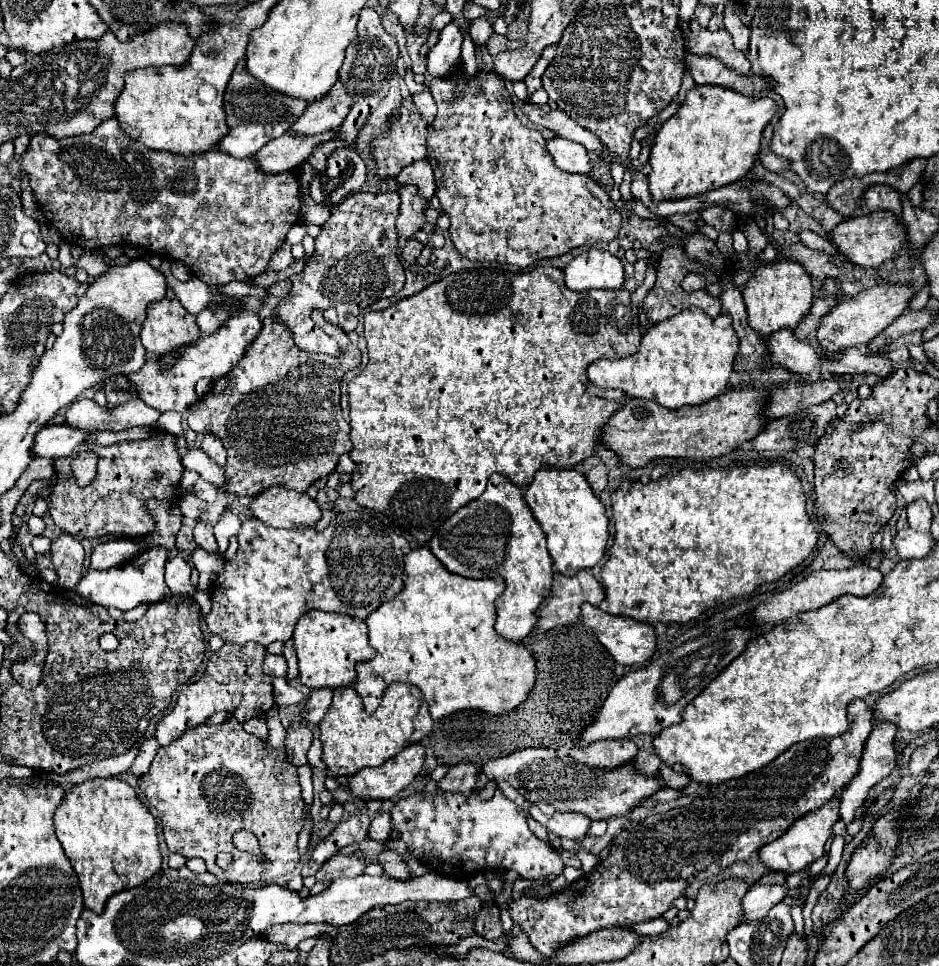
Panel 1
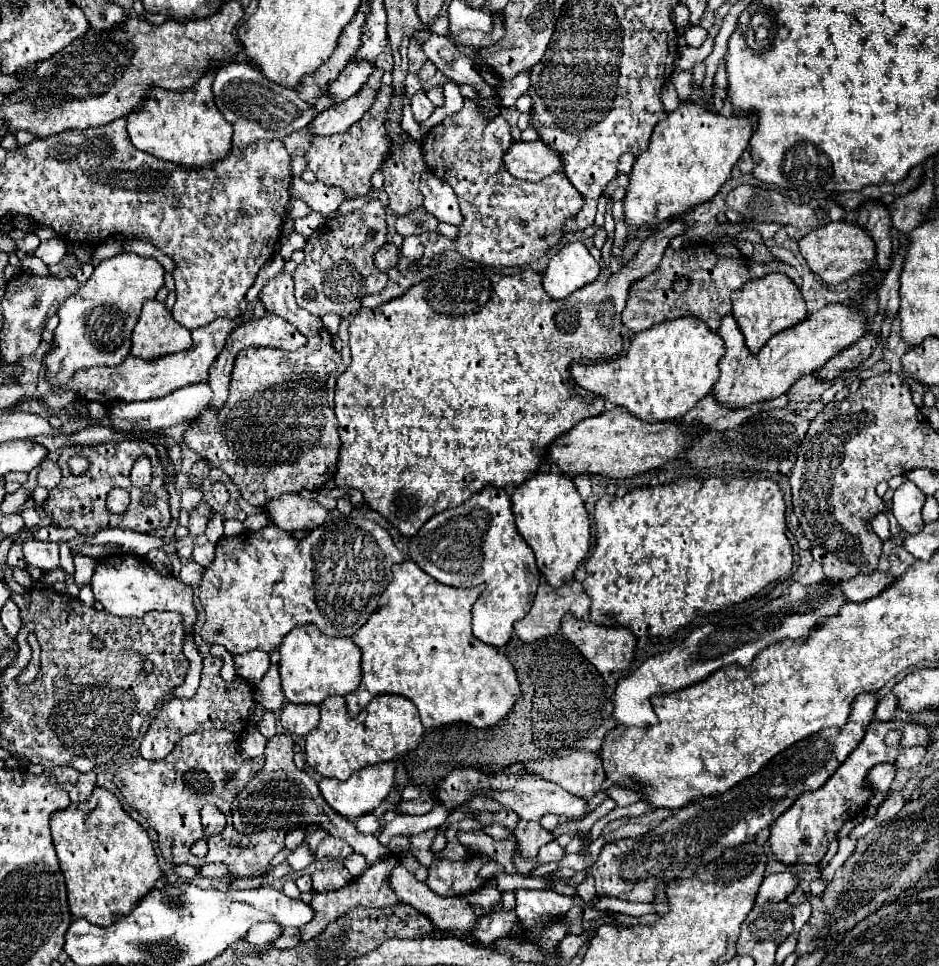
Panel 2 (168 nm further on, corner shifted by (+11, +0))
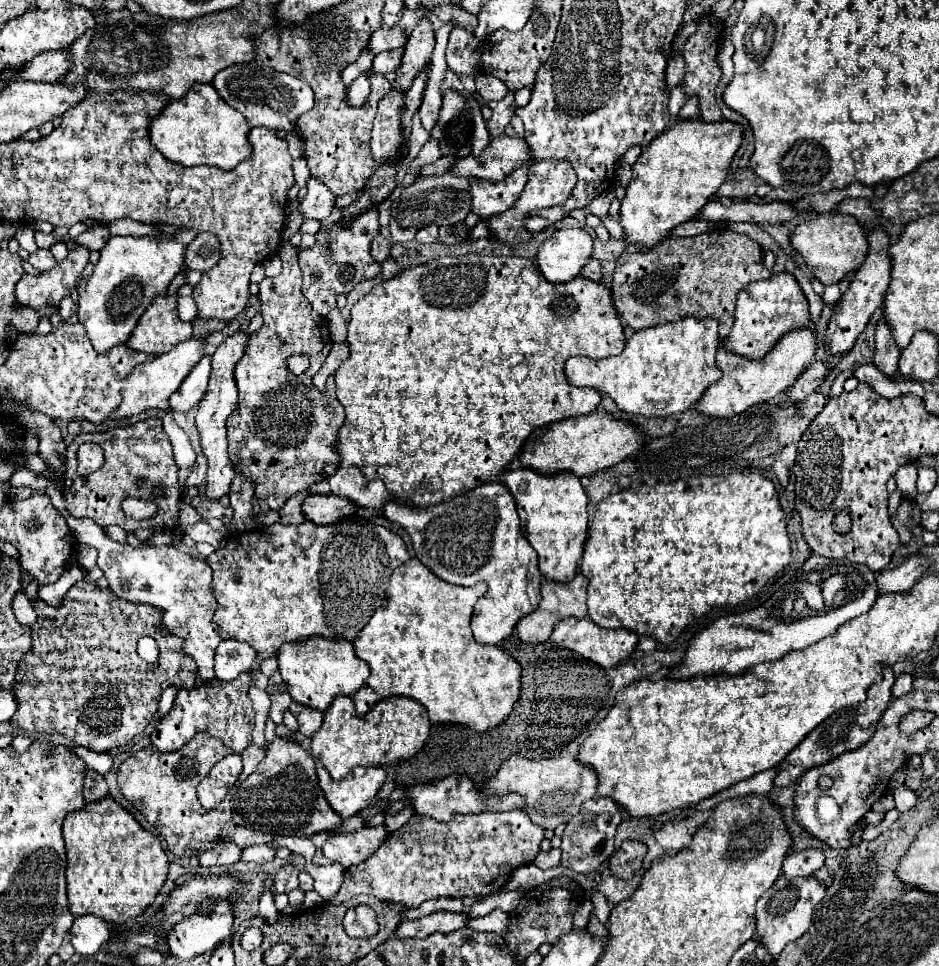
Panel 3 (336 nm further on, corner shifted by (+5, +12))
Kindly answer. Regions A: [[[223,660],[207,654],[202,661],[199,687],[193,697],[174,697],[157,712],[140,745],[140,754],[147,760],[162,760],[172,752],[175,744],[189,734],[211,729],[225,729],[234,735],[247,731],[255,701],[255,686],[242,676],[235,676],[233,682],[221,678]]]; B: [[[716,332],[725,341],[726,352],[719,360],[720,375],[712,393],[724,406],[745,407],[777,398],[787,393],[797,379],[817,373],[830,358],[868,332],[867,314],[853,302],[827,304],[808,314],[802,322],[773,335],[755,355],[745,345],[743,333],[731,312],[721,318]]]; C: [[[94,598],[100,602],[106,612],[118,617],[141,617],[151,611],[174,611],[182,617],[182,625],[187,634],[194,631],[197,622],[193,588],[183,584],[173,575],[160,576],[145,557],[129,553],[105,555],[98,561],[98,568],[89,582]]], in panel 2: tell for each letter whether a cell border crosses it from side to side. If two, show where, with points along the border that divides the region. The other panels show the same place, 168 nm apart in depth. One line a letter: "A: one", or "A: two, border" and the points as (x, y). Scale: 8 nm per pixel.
A: one
B: one
C: one

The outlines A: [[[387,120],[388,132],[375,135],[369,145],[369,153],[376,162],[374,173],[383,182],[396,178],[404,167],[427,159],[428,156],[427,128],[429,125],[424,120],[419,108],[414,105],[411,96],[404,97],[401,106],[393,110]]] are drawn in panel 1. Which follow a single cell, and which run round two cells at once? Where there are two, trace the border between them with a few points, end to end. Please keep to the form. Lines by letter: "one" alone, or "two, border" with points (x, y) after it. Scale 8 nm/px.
A: one

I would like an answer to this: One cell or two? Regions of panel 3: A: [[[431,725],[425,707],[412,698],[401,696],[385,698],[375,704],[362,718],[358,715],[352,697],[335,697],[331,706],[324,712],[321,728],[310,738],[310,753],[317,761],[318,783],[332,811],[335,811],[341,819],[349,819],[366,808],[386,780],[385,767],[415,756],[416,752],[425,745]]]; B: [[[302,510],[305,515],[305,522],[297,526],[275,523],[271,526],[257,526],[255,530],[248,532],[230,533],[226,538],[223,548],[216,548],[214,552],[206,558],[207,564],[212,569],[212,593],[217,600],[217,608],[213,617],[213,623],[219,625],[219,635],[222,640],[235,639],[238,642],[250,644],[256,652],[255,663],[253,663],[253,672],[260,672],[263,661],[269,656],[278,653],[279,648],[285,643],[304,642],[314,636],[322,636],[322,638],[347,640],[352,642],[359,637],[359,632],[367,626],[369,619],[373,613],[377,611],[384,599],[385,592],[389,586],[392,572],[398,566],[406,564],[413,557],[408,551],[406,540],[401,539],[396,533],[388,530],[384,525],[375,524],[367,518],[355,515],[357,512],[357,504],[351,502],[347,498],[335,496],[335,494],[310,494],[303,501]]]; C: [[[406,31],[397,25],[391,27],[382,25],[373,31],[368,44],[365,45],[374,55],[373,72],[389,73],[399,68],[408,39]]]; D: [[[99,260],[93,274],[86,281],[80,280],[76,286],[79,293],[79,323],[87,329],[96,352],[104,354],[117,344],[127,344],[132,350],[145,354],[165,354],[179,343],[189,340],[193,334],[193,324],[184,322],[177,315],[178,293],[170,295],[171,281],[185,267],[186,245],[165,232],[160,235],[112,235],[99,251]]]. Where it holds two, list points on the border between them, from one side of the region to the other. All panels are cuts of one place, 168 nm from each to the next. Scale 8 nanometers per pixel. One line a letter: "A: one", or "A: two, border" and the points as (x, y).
A: two, border (317, 762), (335, 780), (342, 778), (355, 766), (382, 766), (384, 768)
B: two, border (354, 515), (351, 514), (336, 522), (327, 524), (313, 523), (305, 519)
C: two, border (403, 47), (380, 51), (374, 55)
D: two, border (167, 293), (158, 295), (146, 307), (125, 342)

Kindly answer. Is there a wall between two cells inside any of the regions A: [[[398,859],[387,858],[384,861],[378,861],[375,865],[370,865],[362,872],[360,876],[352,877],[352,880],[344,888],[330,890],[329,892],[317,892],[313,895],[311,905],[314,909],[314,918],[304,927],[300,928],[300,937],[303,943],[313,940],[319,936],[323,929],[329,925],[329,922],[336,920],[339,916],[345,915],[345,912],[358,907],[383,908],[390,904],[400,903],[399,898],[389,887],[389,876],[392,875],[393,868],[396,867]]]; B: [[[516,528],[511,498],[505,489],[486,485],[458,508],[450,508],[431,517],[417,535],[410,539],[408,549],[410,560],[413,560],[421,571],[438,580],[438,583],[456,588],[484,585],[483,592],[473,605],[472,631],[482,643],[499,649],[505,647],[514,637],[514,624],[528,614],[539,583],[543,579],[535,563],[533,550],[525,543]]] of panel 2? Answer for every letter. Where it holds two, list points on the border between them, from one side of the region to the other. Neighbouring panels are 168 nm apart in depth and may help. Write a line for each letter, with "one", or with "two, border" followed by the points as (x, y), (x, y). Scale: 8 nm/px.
A: one
B: one

